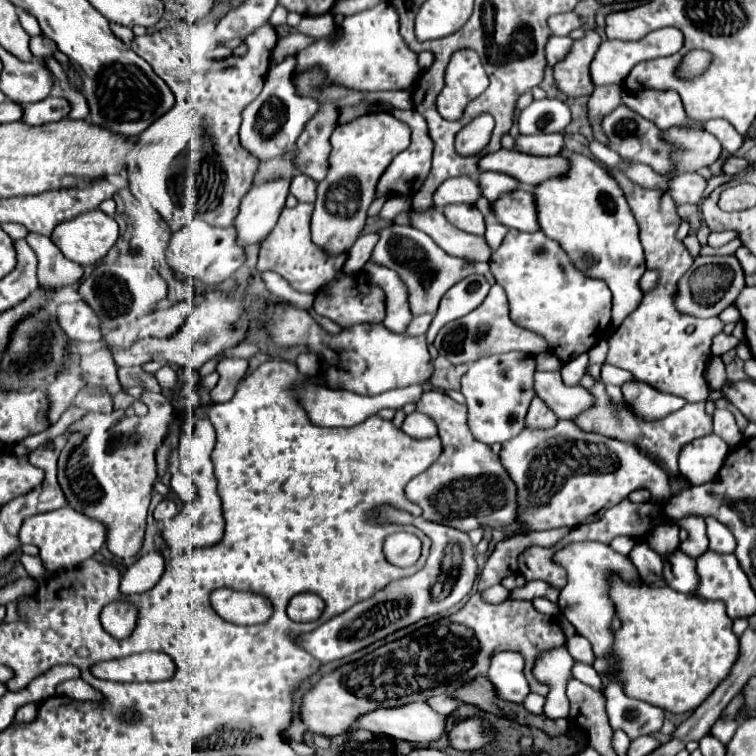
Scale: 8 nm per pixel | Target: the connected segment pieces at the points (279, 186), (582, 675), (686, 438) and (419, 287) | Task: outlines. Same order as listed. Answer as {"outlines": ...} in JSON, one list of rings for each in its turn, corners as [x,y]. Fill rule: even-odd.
{"outlines":[[[[273,179],[253,185],[251,191],[243,197],[235,227],[239,231],[239,243],[249,247],[257,241],[263,241],[275,227],[285,199],[289,195],[287,179]]],[[[575,661],[575,665],[573,665],[571,671],[573,671],[573,677],[577,677],[579,681],[583,681],[583,683],[595,687],[595,689],[601,689],[601,677],[599,677],[599,673],[591,665]]],[[[600,382],[589,388],[588,391],[597,397],[597,403],[591,411],[585,411],[583,415],[579,415],[579,419],[575,419],[575,423],[585,429],[585,431],[593,431],[593,433],[601,433],[607,437],[615,437],[619,441],[631,443],[635,445],[639,451],[643,451],[647,457],[663,463],[667,467],[667,471],[675,477],[681,477],[679,467],[677,467],[677,453],[683,445],[691,443],[693,439],[705,437],[709,433],[713,433],[713,419],[711,415],[707,415],[705,411],[705,403],[687,403],[683,409],[669,413],[667,417],[659,419],[659,421],[645,421],[641,417],[637,417],[625,403],[625,399],[621,399],[619,403],[613,403],[611,397],[607,395],[604,383]]],[[[387,225],[385,229],[381,229],[379,243],[375,245],[371,259],[375,259],[375,263],[383,263],[385,267],[399,271],[399,277],[403,279],[403,283],[409,291],[409,307],[415,317],[423,315],[423,313],[435,313],[445,291],[471,273],[483,275],[490,285],[495,284],[489,263],[467,263],[465,259],[453,257],[453,255],[445,253],[439,245],[435,245],[435,241],[427,233],[423,233],[415,227]],[[431,277],[433,277],[433,283],[431,283]]]]}

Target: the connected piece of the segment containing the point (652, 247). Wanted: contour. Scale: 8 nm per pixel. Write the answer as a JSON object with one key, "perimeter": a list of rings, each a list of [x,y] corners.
{"perimeter":[[[609,169],[625,191],[627,203],[639,223],[641,243],[645,249],[647,269],[659,271],[659,287],[649,291],[641,305],[619,325],[615,335],[609,339],[607,363],[629,371],[635,379],[643,379],[659,391],[671,391],[673,395],[683,395],[687,401],[705,401],[709,397],[709,387],[705,381],[705,363],[711,355],[711,339],[723,331],[723,321],[719,317],[697,319],[693,315],[681,317],[675,307],[677,283],[689,271],[693,259],[683,243],[675,239],[681,225],[677,215],[677,205],[667,191],[651,191],[629,181],[621,171]]]}

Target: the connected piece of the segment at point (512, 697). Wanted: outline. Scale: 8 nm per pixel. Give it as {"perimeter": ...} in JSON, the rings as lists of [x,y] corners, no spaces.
{"perimeter":[[[503,651],[491,657],[491,669],[487,679],[495,685],[495,691],[501,699],[511,703],[523,703],[529,695],[529,683],[523,675],[525,659],[517,651]]]}

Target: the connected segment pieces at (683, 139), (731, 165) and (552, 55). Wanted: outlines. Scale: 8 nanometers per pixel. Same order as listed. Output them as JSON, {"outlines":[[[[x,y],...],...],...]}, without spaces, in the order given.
{"outlines":[[[[671,129],[663,131],[663,137],[673,143],[673,159],[677,171],[695,171],[715,162],[721,154],[722,147],[716,138],[705,131],[685,131]]],[[[727,157],[727,161],[725,161],[725,167],[723,167],[723,171],[725,171],[725,175],[737,175],[737,173],[741,173],[743,169],[749,165],[747,161],[745,161],[745,165],[743,165],[743,161],[745,159],[741,157]]],[[[551,37],[549,43],[547,43],[547,61],[551,65],[559,63],[563,57],[567,57],[567,53],[571,51],[571,45],[573,45],[573,39],[571,37]]]]}

